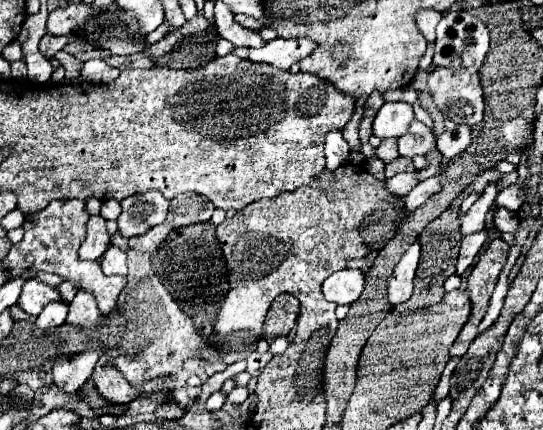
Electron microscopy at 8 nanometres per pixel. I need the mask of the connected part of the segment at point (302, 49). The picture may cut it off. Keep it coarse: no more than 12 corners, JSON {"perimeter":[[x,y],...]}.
{"perimeter":[[277,38],[257,50],[249,60],[289,68],[307,58],[317,42]]}

